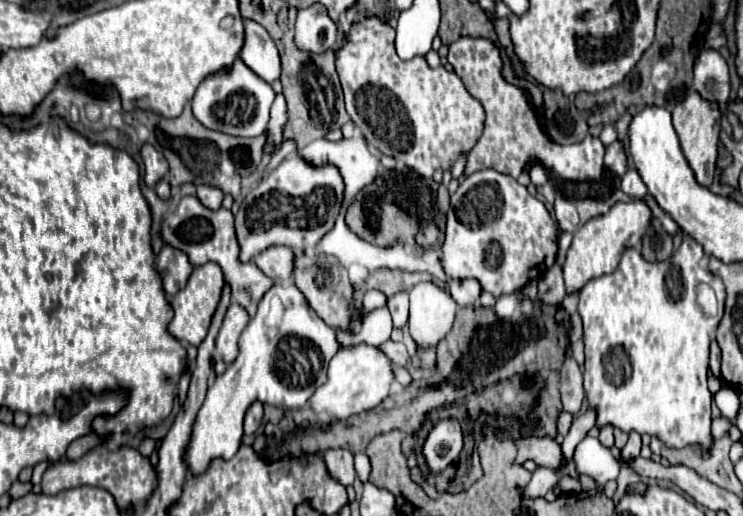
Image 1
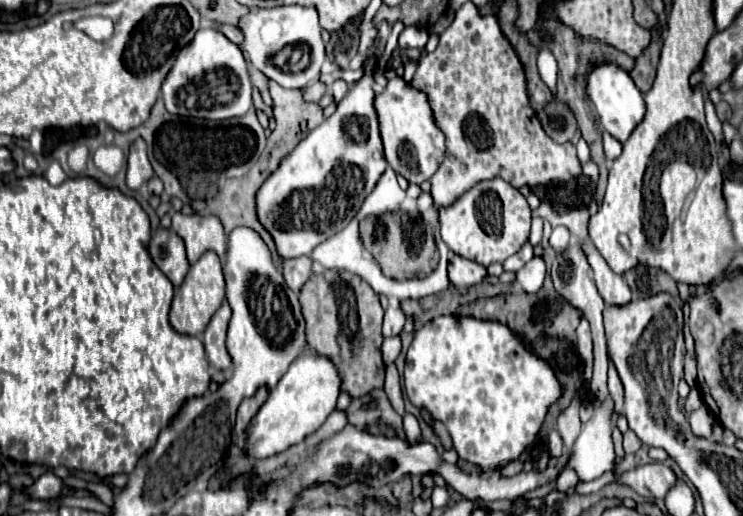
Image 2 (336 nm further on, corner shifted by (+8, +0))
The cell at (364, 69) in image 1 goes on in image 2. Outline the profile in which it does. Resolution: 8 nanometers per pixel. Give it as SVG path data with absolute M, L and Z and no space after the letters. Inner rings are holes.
M394 77L388 81L384 91L374 97L374 109L378 115L378 127L388 165L410 183L422 185L428 181L446 157L446 137L436 125L428 95L412 87L412 83L406 83L402 77Z

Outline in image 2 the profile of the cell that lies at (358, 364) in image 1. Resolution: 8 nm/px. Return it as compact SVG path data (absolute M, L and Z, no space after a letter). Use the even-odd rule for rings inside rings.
M310 351L308 355L292 361L288 373L280 379L280 385L268 393L268 401L256 415L256 421L252 421L252 429L248 429L248 455L252 459L264 459L282 453L290 445L300 443L318 431L326 417L336 409L340 389L342 377L330 357Z

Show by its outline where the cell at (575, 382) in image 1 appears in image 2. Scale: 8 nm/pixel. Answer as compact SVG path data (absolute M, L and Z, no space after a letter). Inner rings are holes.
M574 397L570 401L570 405L558 417L558 431L560 431L562 439L564 439L564 449L570 449L574 445L576 437L580 435L578 409L580 409L580 401L578 401L578 397Z

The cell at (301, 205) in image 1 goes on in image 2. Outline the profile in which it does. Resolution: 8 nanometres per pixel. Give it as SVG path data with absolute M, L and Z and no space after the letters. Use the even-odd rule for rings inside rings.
M370 55L362 81L336 103L334 115L310 131L256 191L258 221L272 235L282 259L310 255L316 245L344 229L388 165L372 105L374 69L376 59Z

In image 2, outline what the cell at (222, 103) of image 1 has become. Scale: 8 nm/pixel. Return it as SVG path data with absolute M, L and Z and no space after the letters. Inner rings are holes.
M200 29L192 39L192 45L178 53L176 63L162 85L162 97L168 113L180 117L188 115L218 121L246 115L248 109L252 109L252 83L242 51L218 29Z

